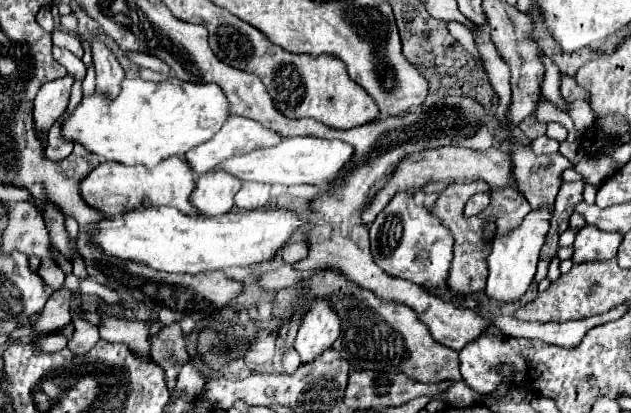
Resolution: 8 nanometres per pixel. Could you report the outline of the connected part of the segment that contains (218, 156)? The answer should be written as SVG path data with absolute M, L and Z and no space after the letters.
M234 116L234 118L228 118L228 122L222 126L222 130L212 140L196 146L194 150L188 150L186 160L192 166L194 174L200 176L200 174L214 170L214 166L218 166L218 162L224 162L226 158L232 158L234 154L248 154L250 150L278 146L278 142L282 142L282 136L274 134L274 130L266 130L266 126L262 126L260 122L254 122L250 118Z

